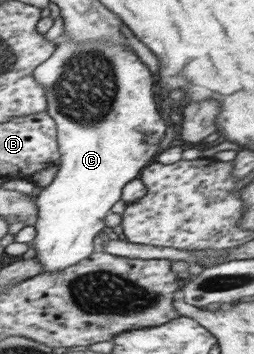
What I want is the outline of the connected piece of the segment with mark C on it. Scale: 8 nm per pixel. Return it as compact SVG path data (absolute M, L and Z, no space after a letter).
M62 39L58 42L56 54L35 70L35 78L46 89L49 104L47 111L55 119L59 128L59 147L62 158L60 158L59 162L60 169L56 173L53 181L44 187L36 198L39 215L37 223L34 226L37 233L32 243L35 244L37 250L37 256L35 257L41 262L41 265L44 265L42 273L55 273L67 269L69 266L78 265L80 261L83 261L94 253L94 248L96 248L94 246L94 240L102 232L102 228L106 228L104 218L114 208L114 204L122 200L122 190L124 190L124 187L134 181L134 178L138 179L138 176L141 176L142 170L145 170L148 164L154 163L154 158L160 152L160 144L162 144L162 140L166 136L166 128L168 126L166 126L166 120L160 114L158 104L156 104L156 98L154 98L154 74L140 60L140 56L136 52L128 50L126 46L120 46L120 44L114 44L112 46L112 44L108 44L108 41L96 41L94 44L90 44L88 40L76 42L74 40Z

